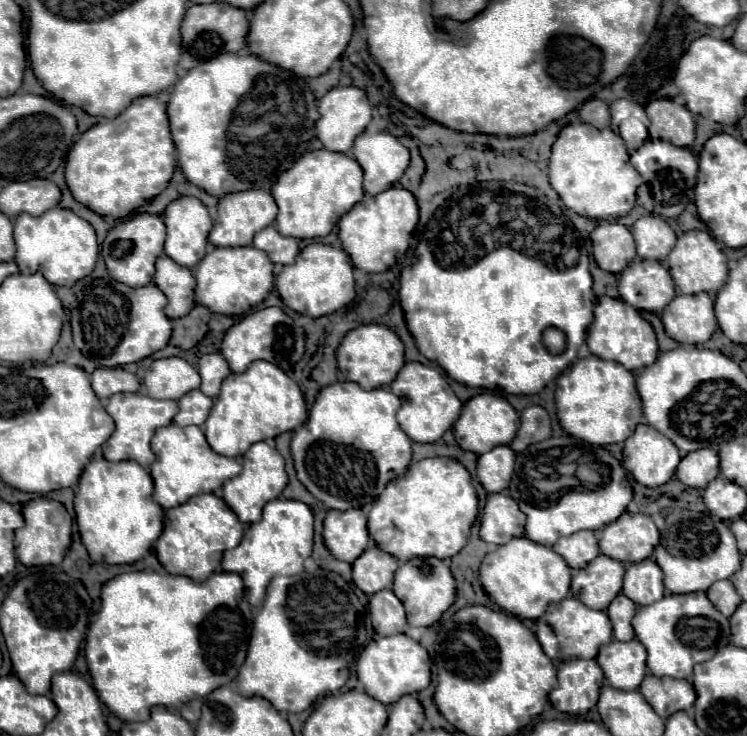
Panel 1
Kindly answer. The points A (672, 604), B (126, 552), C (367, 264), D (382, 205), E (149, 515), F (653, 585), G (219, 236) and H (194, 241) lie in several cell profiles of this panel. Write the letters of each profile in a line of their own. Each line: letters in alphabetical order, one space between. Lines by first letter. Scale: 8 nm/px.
A
B E
C D
F
G
H

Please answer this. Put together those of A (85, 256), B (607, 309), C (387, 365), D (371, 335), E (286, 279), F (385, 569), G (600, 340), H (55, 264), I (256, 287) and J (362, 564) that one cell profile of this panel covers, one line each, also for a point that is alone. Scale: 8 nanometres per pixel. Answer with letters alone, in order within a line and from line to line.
A H
B G
C D
E
F J
I

